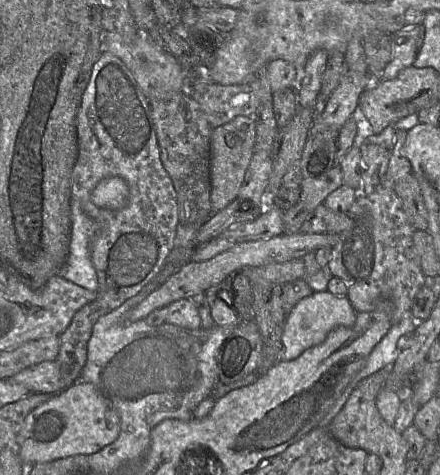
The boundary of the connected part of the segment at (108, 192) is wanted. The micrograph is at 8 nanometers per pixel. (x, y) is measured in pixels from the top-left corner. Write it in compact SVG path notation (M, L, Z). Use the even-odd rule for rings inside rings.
M120 177L102 179L91 192L91 201L99 208L120 210L129 200L127 183Z

